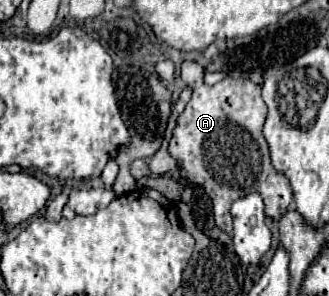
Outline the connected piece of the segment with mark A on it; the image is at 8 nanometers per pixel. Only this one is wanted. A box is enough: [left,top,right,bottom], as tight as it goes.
[169,62,293,234]

